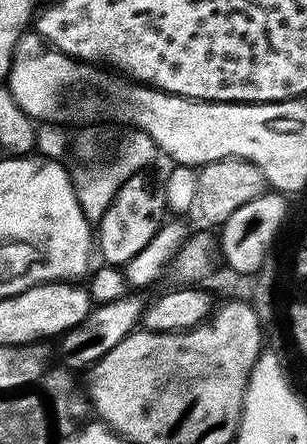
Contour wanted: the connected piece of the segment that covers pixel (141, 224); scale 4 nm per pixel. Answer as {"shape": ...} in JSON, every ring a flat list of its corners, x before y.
{"shape":[[140,174,129,178,113,198,108,213,97,224,97,248,100,253,103,251,104,265,126,269,127,264,133,262,133,258,137,258,137,254,141,254,149,242,153,242,164,223,163,215,169,212,168,193,149,175]]}

